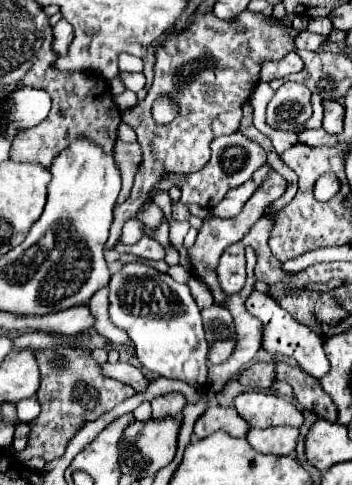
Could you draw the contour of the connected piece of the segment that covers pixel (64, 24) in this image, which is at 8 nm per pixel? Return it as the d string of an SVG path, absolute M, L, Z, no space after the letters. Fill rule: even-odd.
M59 20L59 24L53 28L53 50L57 56L65 56L69 52L73 40L73 26L67 20Z

